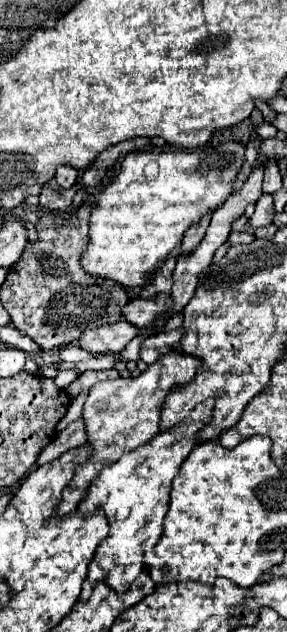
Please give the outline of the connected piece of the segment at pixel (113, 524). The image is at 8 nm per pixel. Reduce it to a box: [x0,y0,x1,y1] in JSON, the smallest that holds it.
[79,404,211,602]

